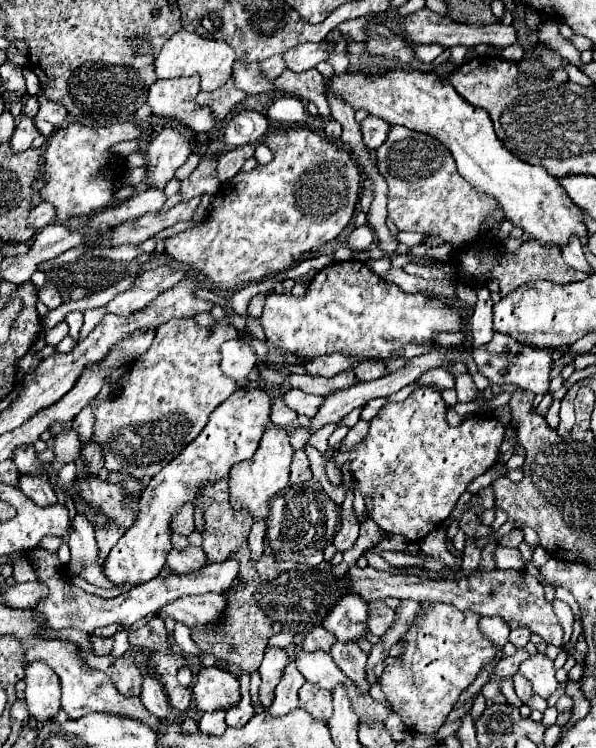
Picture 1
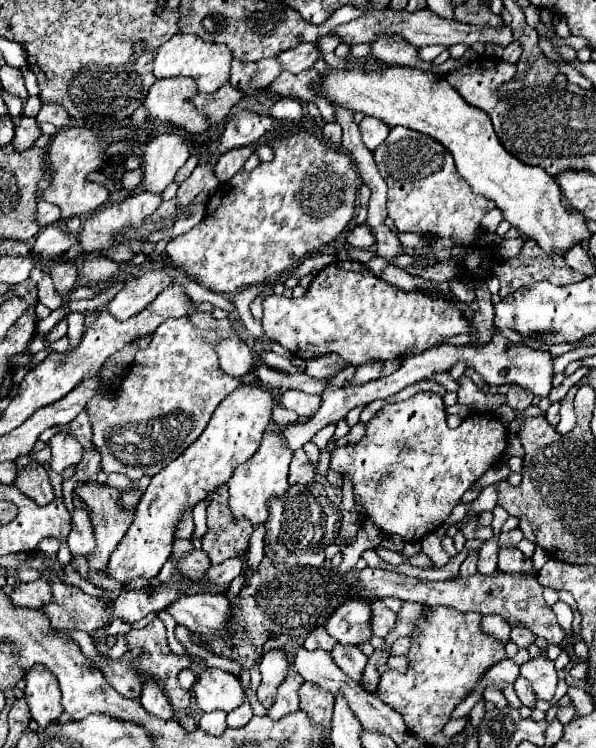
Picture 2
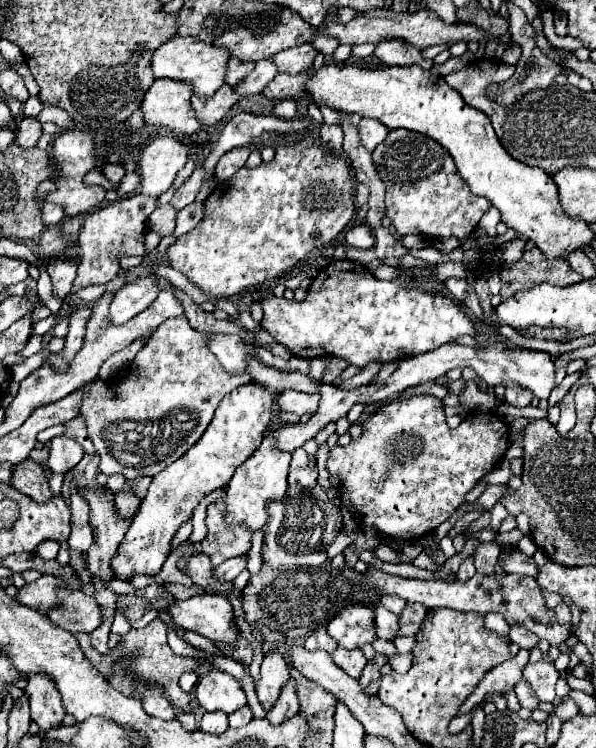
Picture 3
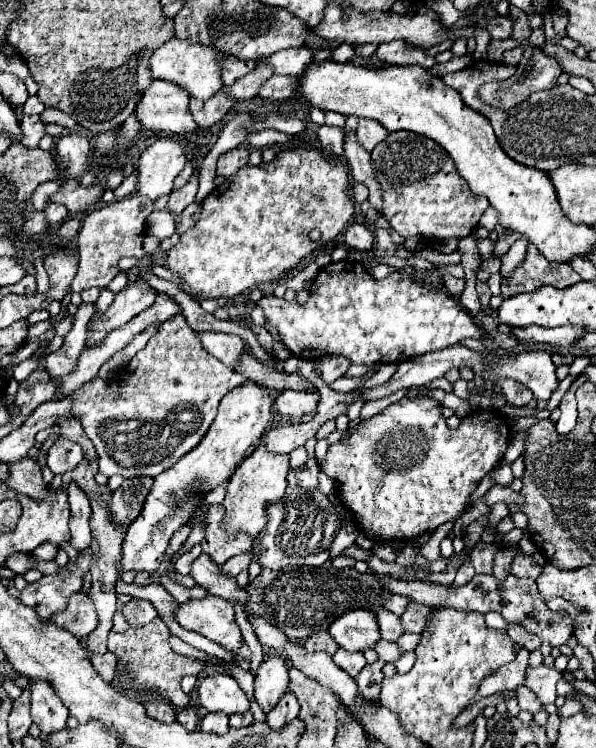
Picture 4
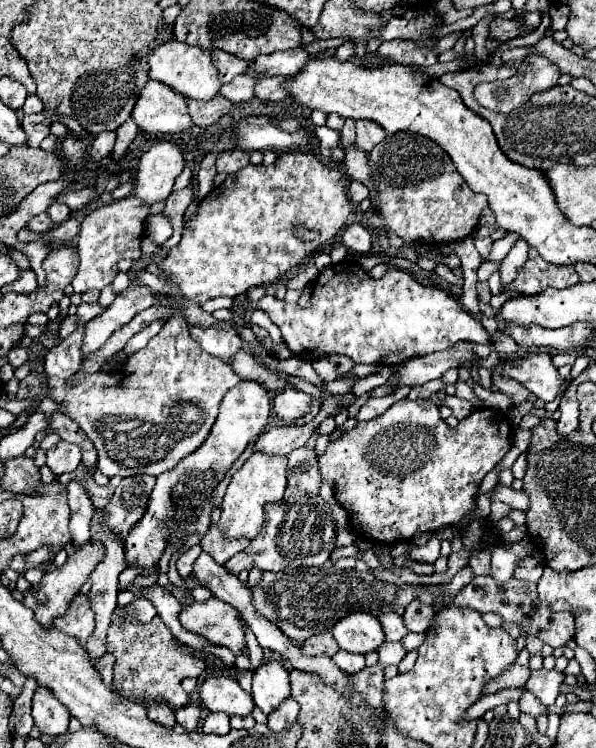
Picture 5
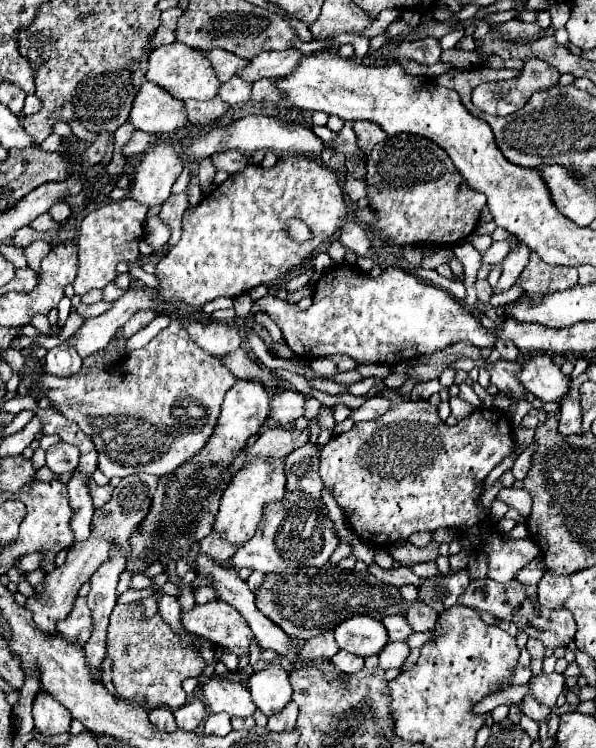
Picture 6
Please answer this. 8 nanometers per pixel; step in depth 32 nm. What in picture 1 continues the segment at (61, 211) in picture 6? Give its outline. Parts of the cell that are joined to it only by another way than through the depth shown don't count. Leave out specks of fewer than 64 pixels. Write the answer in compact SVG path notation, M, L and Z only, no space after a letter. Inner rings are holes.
M46 202L32 208L32 212L28 216L28 224L32 224L32 228L36 228L36 230L48 226L52 220L54 220L54 208L50 204L46 204Z

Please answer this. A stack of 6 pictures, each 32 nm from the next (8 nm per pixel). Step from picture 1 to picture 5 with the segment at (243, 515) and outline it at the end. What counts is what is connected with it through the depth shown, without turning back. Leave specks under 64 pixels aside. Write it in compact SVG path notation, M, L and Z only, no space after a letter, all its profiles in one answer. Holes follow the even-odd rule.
M212 508L212 524L208 528L208 532L202 536L202 550L208 552L218 564L226 564L236 552L242 552L250 540L228 540L224 534L220 534L220 530L216 528L220 520L220 508Z

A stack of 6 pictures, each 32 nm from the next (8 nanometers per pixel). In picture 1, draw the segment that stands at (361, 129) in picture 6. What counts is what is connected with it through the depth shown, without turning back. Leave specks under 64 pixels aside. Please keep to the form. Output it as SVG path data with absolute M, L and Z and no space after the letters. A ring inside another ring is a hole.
M366 116L360 122L360 128L362 128L364 144L368 148L378 148L380 144L384 144L384 140L388 138L388 132L390 132L390 124L380 120L378 116Z

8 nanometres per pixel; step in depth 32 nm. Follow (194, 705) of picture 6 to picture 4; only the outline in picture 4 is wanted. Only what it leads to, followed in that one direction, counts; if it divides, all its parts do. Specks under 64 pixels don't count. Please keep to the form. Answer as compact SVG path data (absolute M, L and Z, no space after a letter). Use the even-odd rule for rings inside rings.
M186 708L182 712L178 712L176 720L188 730L188 732L194 732L196 730L196 712L192 712L194 708Z

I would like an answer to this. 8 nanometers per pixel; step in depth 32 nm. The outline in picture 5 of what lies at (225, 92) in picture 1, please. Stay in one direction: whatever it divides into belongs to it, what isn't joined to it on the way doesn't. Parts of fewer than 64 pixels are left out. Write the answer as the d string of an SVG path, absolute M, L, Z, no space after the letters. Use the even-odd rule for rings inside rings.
M216 94L208 102L188 100L188 112L192 116L192 122L196 126L202 126L202 128L216 124L224 114L228 114L230 108L232 108L232 102L226 100L222 94Z

